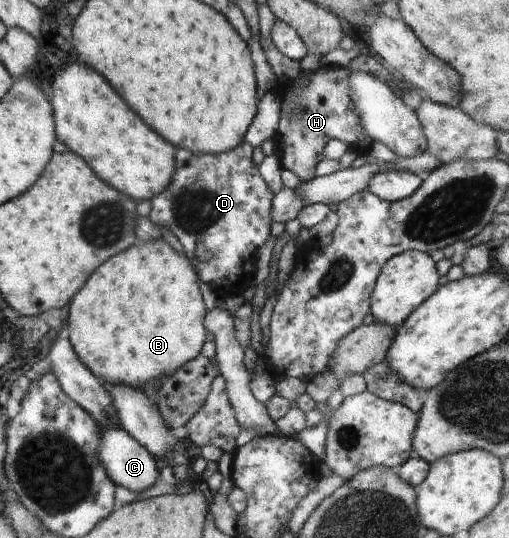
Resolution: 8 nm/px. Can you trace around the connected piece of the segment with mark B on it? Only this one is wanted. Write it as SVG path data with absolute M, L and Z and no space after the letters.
M163 238L155 240L155 242L141 243L141 246L131 246L125 252L119 252L115 256L111 256L111 260L103 262L89 278L87 284L83 284L83 288L73 296L69 304L70 312L67 320L68 326L65 334L70 339L71 346L79 360L99 379L107 385L114 386L131 386L131 388L143 388L149 380L157 380L158 378L166 379L173 376L178 368L183 368L183 364L187 364L190 360L200 355L201 347L207 341L207 330L205 330L205 303L199 292L199 275L196 269L191 266L191 262L183 254L179 254L174 250Z

